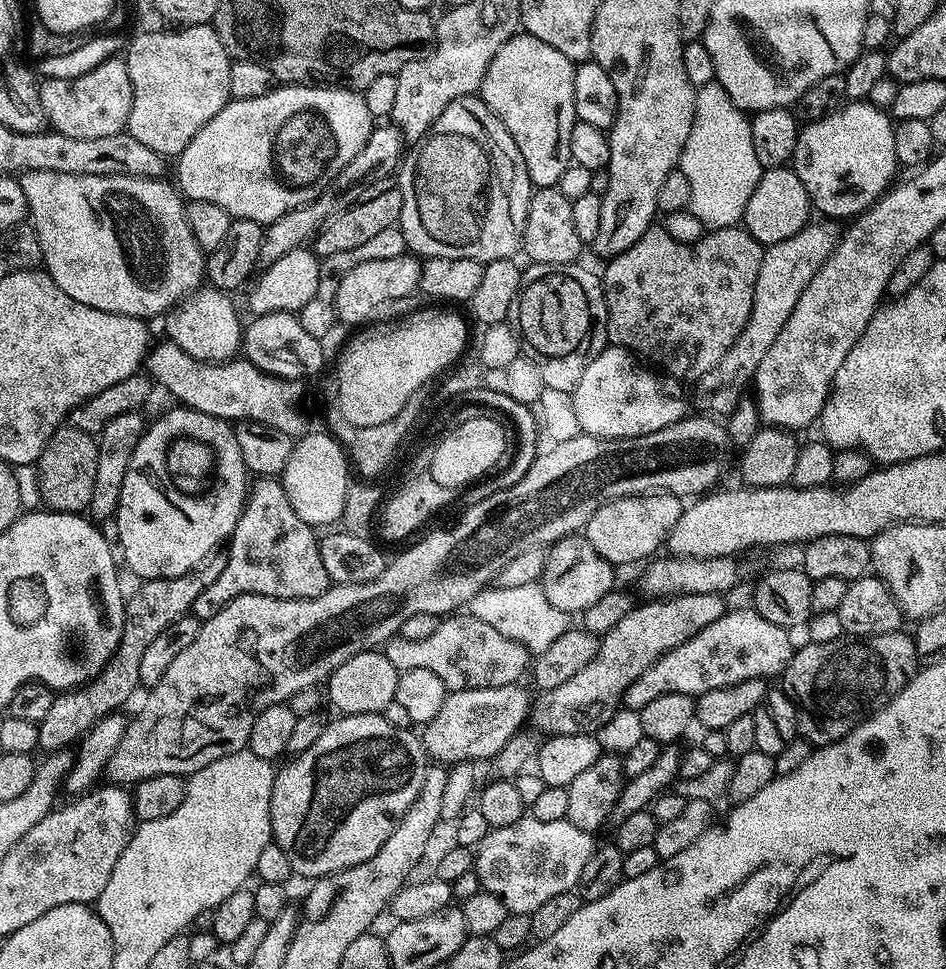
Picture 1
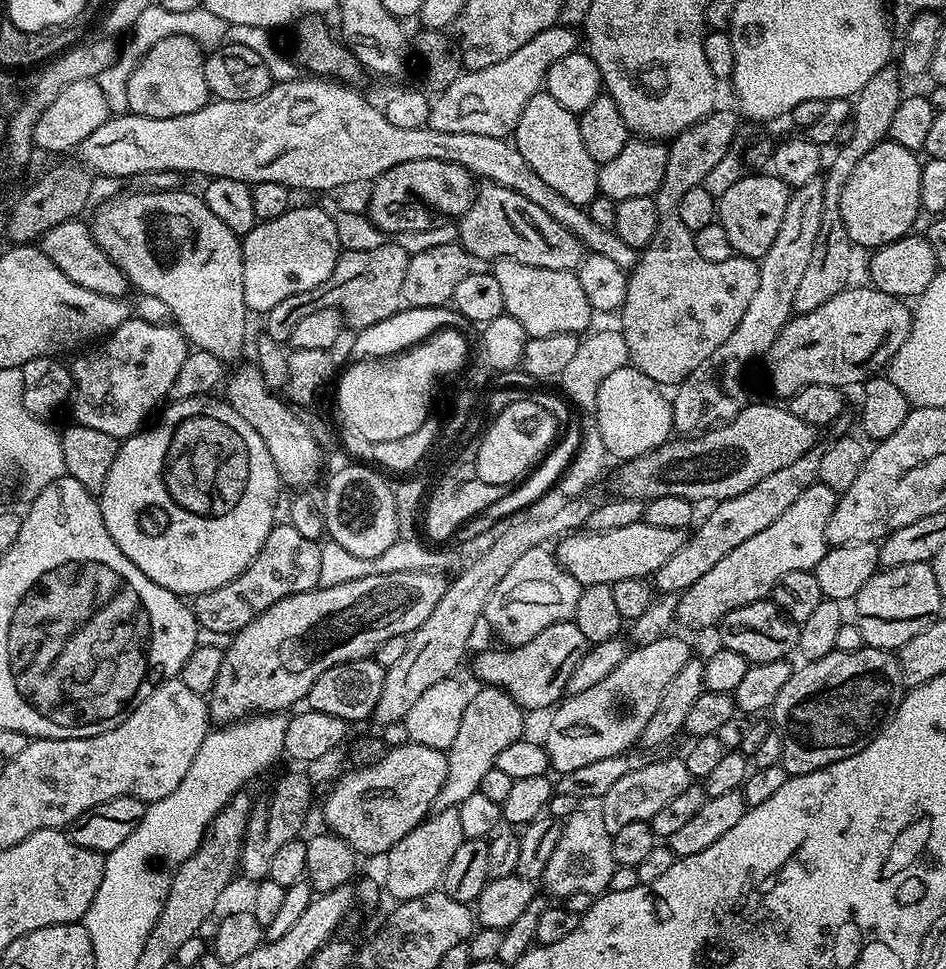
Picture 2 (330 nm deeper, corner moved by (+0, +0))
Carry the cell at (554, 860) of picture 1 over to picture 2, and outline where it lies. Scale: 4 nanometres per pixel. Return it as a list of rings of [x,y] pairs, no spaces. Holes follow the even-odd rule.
[[[586,798],[580,802],[578,810],[563,821],[564,829],[558,838],[558,846],[554,846],[554,854],[550,854],[550,862],[546,862],[542,877],[542,884],[557,898],[579,892],[595,898],[608,891],[608,883],[618,865],[612,853],[612,833],[606,830],[606,821],[602,819],[603,805],[601,798]]]

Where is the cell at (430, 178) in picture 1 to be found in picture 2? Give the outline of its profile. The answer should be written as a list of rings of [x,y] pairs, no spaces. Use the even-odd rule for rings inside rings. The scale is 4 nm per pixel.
[[[491,182],[479,185],[476,197],[472,199],[472,205],[463,216],[459,217],[459,243],[467,250],[469,256],[477,261],[488,260],[513,260],[514,262],[526,262],[526,266],[542,266],[546,270],[566,270],[571,272],[580,266],[581,260],[586,255],[584,243],[566,226],[554,222],[542,206],[530,206],[530,198],[516,198],[516,192]]]

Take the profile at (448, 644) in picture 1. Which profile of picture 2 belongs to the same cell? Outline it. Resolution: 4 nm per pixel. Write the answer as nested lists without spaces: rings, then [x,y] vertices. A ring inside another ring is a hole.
[[[563,620],[554,622],[554,626],[546,626],[542,634],[530,638],[530,642],[517,648],[493,646],[485,652],[475,653],[471,657],[472,668],[481,685],[502,689],[510,694],[510,698],[514,698],[519,708],[532,713],[539,708],[551,709],[565,699],[570,674],[574,674],[574,666],[582,662],[589,647],[582,630],[578,630],[578,626],[571,620]]]

